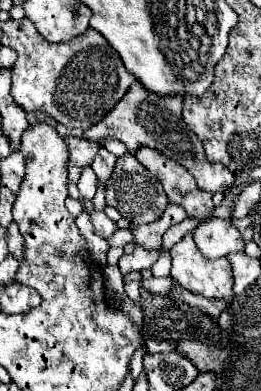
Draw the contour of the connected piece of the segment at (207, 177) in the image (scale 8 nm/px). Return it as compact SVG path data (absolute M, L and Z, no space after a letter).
M135 81L129 87L129 91L125 93L125 97L99 123L95 123L93 127L89 127L83 133L83 139L95 141L95 143L101 143L103 139L117 139L117 141L123 141L129 147L129 151L133 151L141 145L149 145L149 147L161 151L165 157L181 163L195 177L197 185L203 191L209 191L209 193L225 191L227 187L233 185L235 175L225 165L209 163L205 159L203 143L185 125L185 121L181 117L181 109L183 109L181 95L157 95L157 93L145 89L139 81Z

